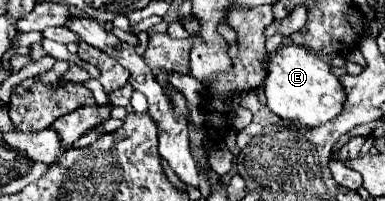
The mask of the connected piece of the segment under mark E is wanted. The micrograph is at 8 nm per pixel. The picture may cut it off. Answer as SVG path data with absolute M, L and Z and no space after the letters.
M281 44L273 52L265 54L263 66L267 70L267 76L263 80L267 106L273 114L297 120L305 126L319 126L335 118L343 110L345 90L339 78L331 74L331 66L323 58L309 52L307 48L295 44Z

